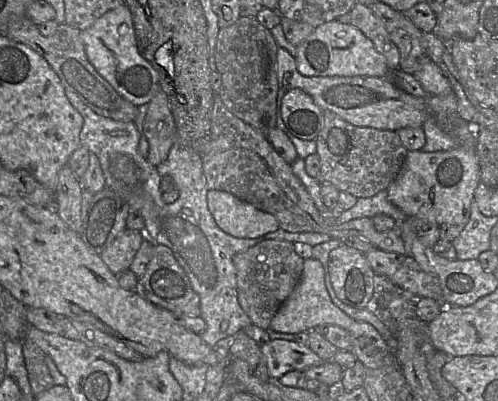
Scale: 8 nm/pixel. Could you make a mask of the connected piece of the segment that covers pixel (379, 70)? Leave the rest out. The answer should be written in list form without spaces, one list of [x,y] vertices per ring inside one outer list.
[[[332,20],[316,27],[298,47],[296,55],[298,71],[304,76],[372,76],[389,78],[391,72],[386,58],[373,42],[350,23]]]

